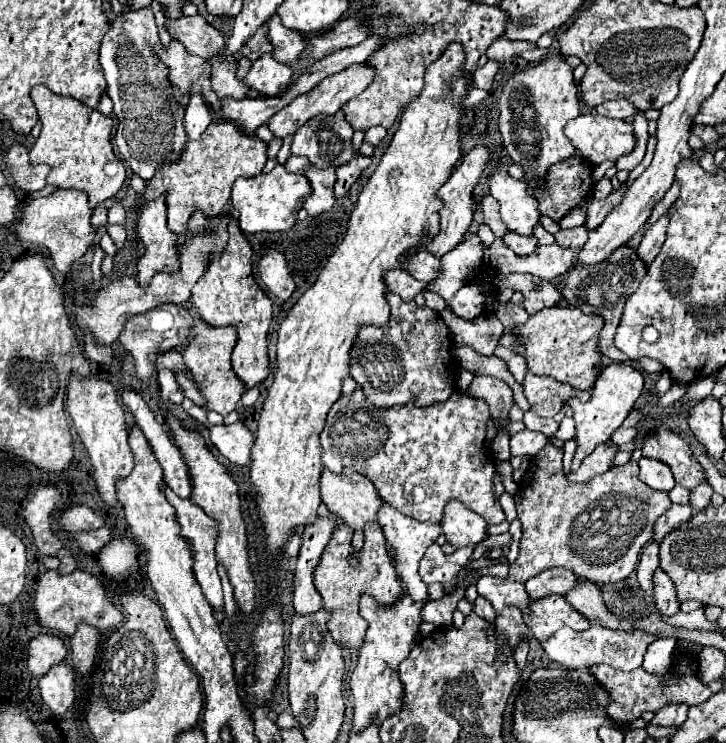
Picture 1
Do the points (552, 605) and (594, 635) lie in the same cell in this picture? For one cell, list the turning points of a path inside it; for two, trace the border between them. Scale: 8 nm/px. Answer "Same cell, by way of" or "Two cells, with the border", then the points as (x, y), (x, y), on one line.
Two cells, with the border (541, 643), (547, 641), (548, 637), (551, 637), (557, 630), (565, 626), (573, 628), (573, 630), (583, 631), (592, 626), (592, 623)

